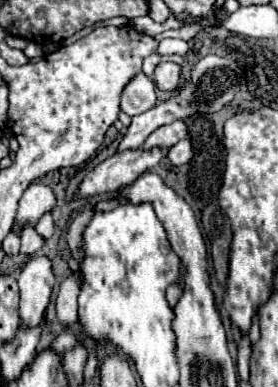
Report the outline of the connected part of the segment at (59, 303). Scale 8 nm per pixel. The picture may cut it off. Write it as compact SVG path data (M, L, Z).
M69 275L59 285L57 301L55 301L55 313L61 325L69 327L77 321L77 295L79 295L79 281Z

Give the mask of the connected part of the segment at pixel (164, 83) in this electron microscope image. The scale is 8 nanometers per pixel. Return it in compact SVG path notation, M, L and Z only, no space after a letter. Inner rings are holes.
M163 61L155 67L155 73L153 73L153 83L157 89L161 91L173 91L177 89L179 85L179 75L181 75L181 67L177 63L169 63L169 61Z

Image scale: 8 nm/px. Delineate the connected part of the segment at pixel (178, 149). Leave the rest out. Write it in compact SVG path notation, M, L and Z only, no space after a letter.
M189 139L179 141L179 143L173 145L173 147L169 149L169 153L167 153L167 159L169 159L171 165L175 165L175 167L189 163L191 157L193 157L193 149L191 149L191 141L189 141Z

